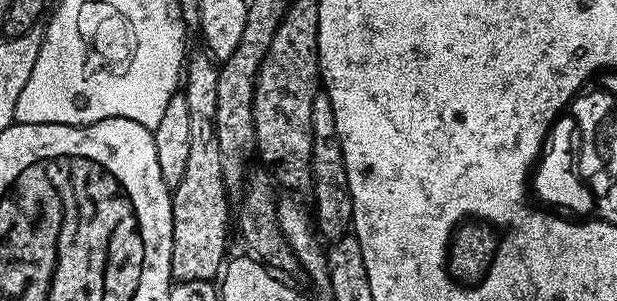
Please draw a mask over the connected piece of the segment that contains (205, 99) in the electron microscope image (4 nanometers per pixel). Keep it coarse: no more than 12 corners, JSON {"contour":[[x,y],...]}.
{"contour":[[210,54],[186,60],[189,162],[173,188],[175,283],[211,281],[229,192]]}

